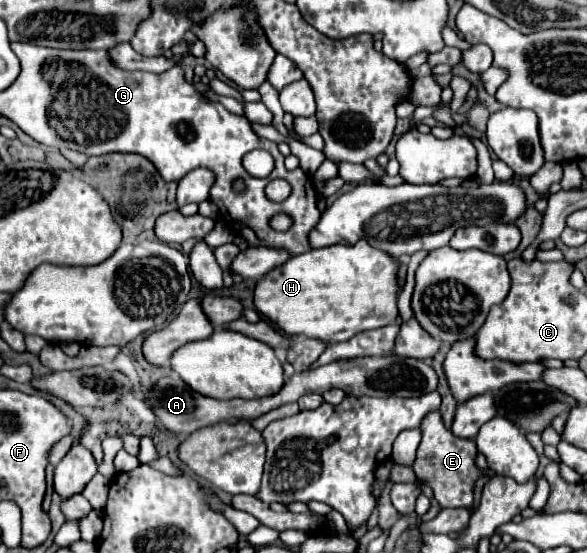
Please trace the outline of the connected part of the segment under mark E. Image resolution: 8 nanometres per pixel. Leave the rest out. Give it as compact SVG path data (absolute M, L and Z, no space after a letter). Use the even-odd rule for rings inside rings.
M433 410L423 418L421 434L423 438L417 450L417 460L413 464L415 474L431 482L433 496L441 508L471 508L473 484L481 476L481 470L475 466L475 456L477 456L475 442L453 436L453 432L445 428L439 410Z

